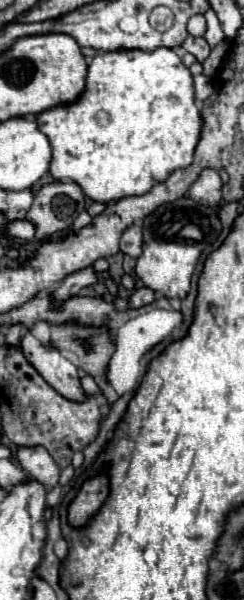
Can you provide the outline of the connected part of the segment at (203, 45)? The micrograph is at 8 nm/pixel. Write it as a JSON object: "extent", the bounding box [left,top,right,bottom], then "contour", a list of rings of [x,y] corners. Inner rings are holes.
{"extent":[184,36,210,62],"contour":[[[188,36],[186,40],[184,40],[184,50],[186,52],[190,52],[190,54],[194,54],[196,58],[198,58],[198,62],[204,62],[206,58],[208,58],[208,54],[210,54],[210,46],[208,46],[208,42],[204,40],[204,38],[194,38],[194,36]]]}

